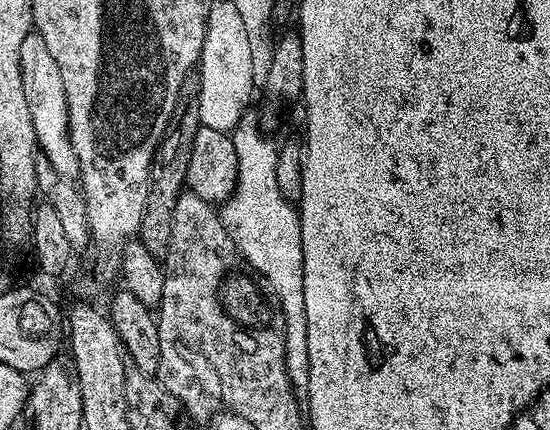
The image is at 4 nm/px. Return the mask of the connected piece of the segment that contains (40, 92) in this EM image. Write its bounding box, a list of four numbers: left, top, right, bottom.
[19,33,79,180]

